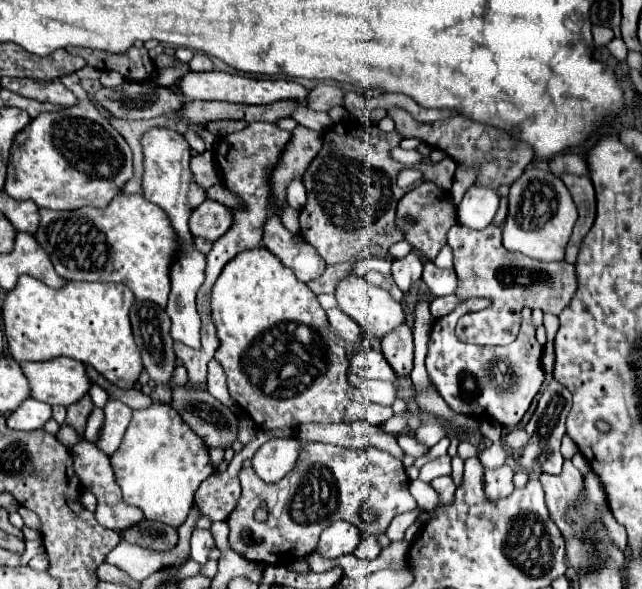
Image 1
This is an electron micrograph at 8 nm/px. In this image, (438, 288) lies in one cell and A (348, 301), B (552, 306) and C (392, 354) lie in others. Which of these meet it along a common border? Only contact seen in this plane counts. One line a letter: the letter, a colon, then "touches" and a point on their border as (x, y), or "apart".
A: apart
B: touches (456, 280)
C: apart

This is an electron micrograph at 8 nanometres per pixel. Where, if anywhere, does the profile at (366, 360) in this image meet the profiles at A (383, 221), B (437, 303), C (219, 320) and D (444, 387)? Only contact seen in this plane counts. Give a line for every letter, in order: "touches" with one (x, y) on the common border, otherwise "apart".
A: apart
B: apart
C: touches (348, 363)
D: apart

